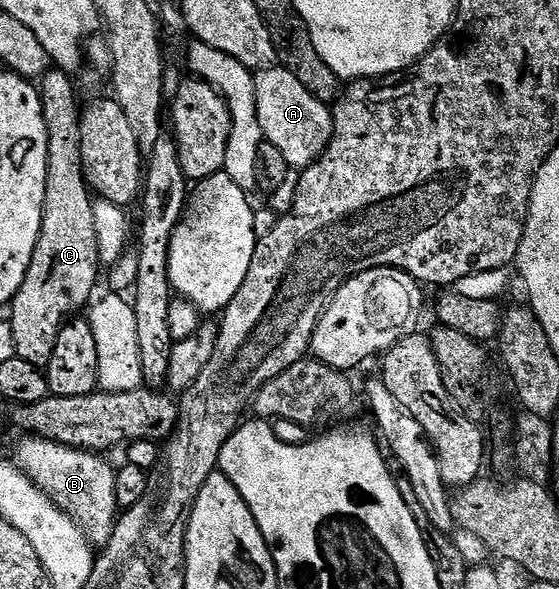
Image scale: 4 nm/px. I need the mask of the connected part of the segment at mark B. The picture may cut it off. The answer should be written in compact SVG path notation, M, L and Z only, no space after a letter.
M26 437L18 447L16 466L46 494L51 501L65 511L94 545L105 545L112 537L114 524L118 522L120 508L116 501L115 468L105 463L101 454L77 447L65 447L51 439Z

